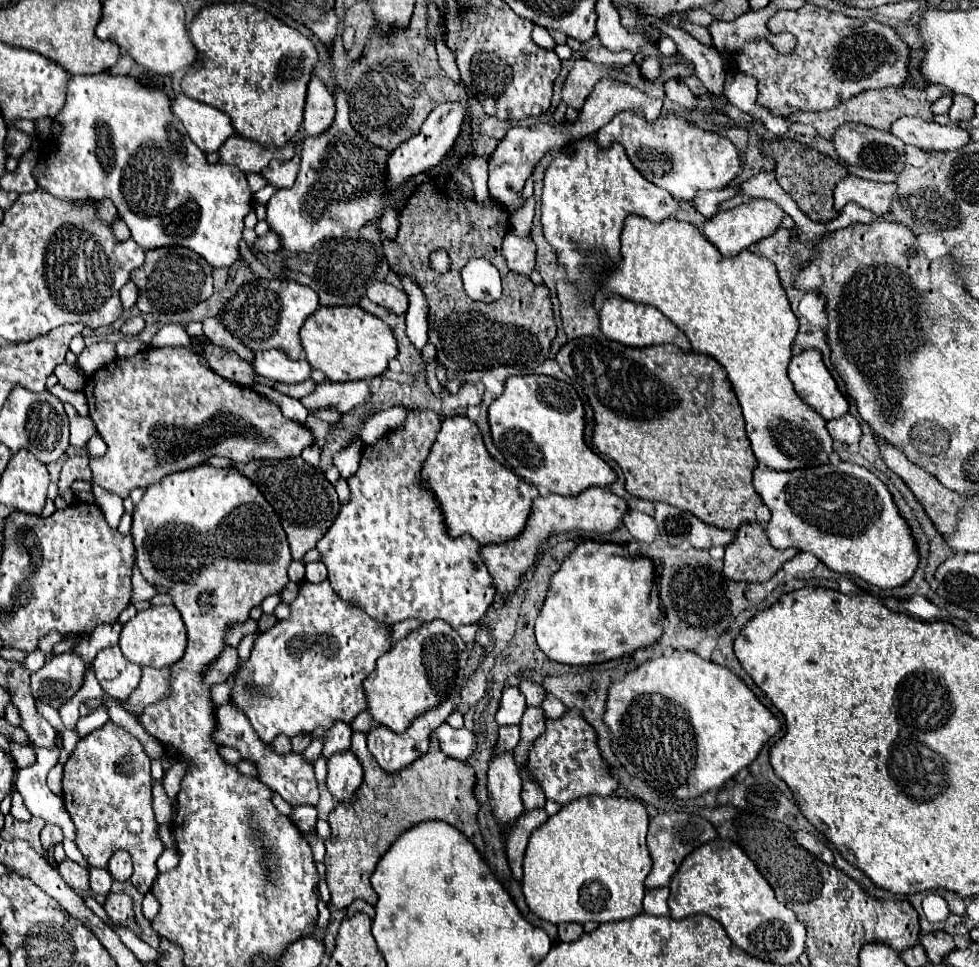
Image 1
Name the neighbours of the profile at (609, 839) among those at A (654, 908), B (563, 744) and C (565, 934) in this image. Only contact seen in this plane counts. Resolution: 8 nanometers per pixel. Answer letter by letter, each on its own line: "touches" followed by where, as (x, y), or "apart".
A: touches (642, 900)
B: touches (588, 796)
C: touches (569, 922)

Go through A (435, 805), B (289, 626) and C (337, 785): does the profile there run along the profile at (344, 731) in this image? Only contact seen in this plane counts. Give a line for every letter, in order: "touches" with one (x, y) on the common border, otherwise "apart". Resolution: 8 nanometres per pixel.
A: touches (350, 741)
B: touches (338, 721)
C: touches (338, 752)

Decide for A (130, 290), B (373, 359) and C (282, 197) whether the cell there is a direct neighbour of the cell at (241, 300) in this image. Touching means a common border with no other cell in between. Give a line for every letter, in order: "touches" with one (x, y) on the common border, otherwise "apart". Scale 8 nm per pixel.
A: apart
B: touches (302, 327)
C: apart

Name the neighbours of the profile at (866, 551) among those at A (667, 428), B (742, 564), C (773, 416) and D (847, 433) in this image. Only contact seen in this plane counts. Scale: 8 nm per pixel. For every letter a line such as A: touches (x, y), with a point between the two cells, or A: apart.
A: touches (760, 495)
B: touches (774, 546)
C: touches (794, 469)
D: apart

